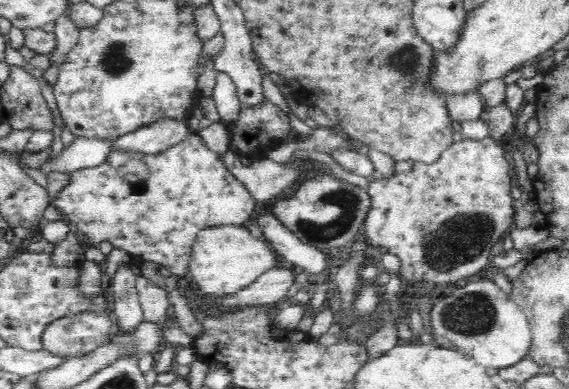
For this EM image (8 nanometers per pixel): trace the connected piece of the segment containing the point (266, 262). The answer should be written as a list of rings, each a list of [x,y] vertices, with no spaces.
[[[215,225],[196,234],[187,270],[208,297],[237,293],[275,267],[276,253],[266,241],[255,238],[244,225]]]

